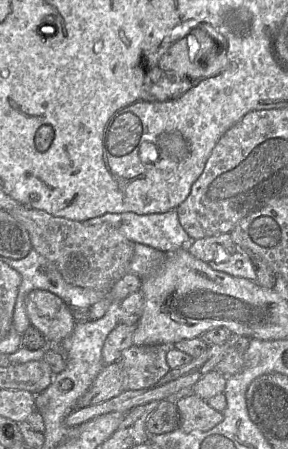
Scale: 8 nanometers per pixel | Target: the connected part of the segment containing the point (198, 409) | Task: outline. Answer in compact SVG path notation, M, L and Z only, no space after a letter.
M195 394L178 400L176 404L180 414L180 428L185 433L209 431L224 419L221 412L211 408L207 401Z

